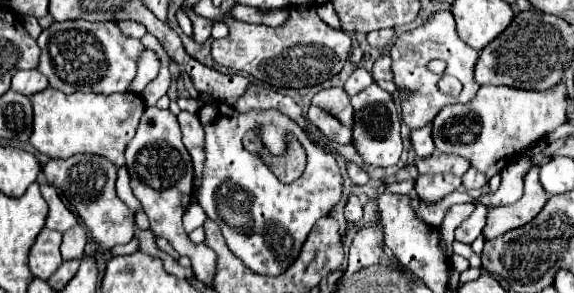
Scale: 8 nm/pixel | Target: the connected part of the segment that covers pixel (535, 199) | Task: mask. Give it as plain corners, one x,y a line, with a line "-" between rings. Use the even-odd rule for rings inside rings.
534,165
526,179
524,179
524,195
520,201
516,201
514,205
506,205
506,207
496,207
488,213
488,221
484,227
484,237
486,239
494,239
510,229
522,227
524,223
530,223
546,205
548,195
540,185
538,179
538,165

